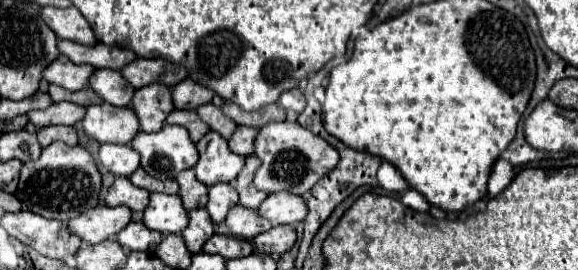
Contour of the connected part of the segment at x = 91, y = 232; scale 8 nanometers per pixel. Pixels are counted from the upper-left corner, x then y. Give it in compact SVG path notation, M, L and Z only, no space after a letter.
M97 206L89 212L79 214L69 222L71 230L83 238L83 242L99 244L103 240L113 240L125 224L131 222L131 210L125 206Z

